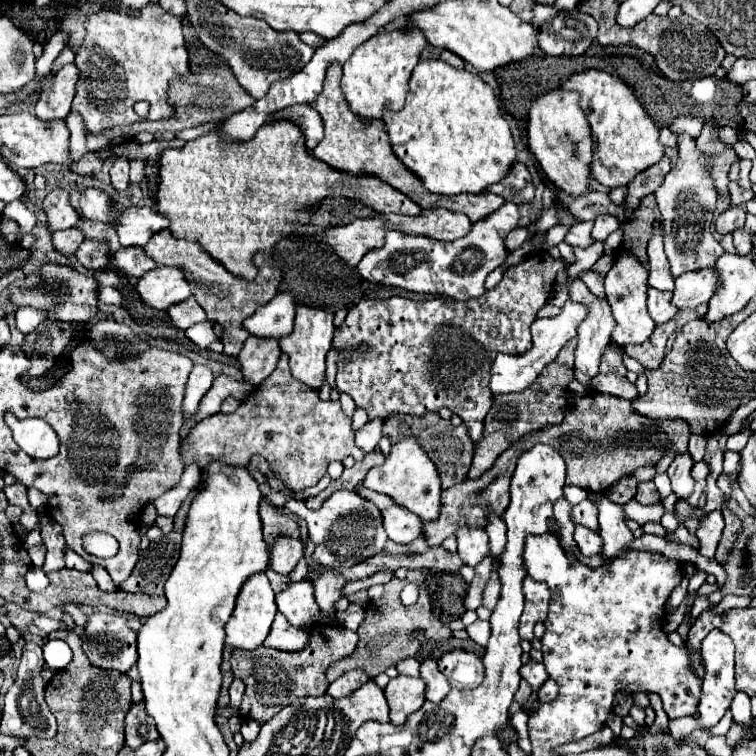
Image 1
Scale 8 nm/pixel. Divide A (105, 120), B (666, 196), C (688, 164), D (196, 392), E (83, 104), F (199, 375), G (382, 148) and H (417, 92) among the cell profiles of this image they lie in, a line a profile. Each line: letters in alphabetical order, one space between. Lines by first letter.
A E
B C
D F
G
H

